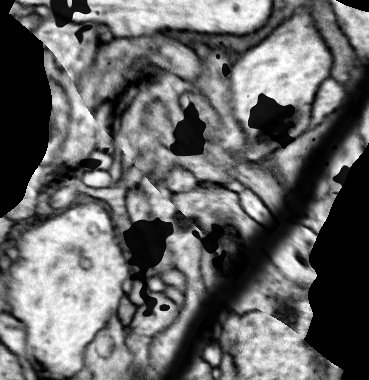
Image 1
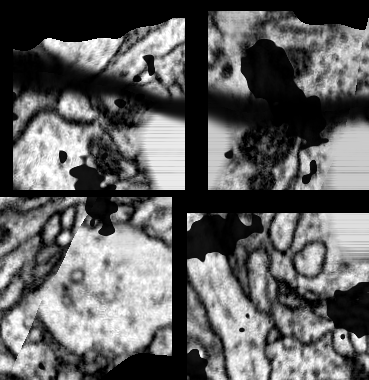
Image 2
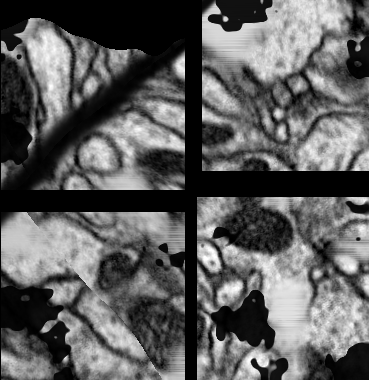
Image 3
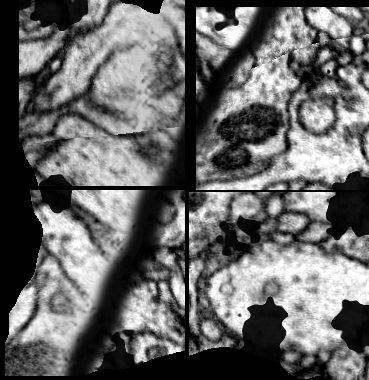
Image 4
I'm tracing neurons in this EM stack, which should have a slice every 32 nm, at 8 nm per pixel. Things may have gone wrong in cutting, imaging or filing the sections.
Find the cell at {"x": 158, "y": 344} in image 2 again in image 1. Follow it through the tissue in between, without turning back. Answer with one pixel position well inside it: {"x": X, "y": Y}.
{"x": 9, "y": 332}

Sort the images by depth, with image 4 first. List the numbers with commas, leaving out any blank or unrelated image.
4, 1, 2, 3

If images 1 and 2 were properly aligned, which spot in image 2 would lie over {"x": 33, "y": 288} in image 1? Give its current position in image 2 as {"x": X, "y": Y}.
{"x": 117, "y": 328}

